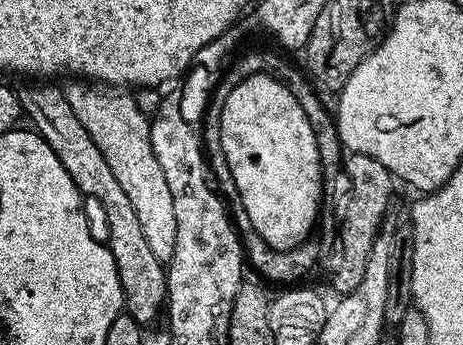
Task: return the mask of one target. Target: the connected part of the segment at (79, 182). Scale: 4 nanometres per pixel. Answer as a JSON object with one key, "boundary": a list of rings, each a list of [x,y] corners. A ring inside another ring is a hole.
{"boundary":[[[25,81],[22,87],[16,88],[17,96],[21,102],[21,110],[26,120],[30,119],[32,130],[51,145],[51,153],[59,157],[63,169],[67,169],[67,177],[75,181],[78,191],[82,196],[94,199],[101,206],[105,214],[105,231],[109,234],[107,246],[111,257],[115,257],[115,269],[119,273],[119,285],[121,286],[121,298],[124,310],[135,321],[142,325],[153,323],[157,318],[162,318],[167,304],[165,294],[167,293],[167,281],[165,273],[166,264],[155,257],[155,253],[143,237],[143,228],[139,226],[139,216],[131,201],[127,198],[127,192],[119,180],[115,178],[115,172],[103,153],[99,153],[99,145],[91,141],[91,133],[83,129],[83,121],[75,117],[75,109],[67,101],[64,90],[53,81]]]}

